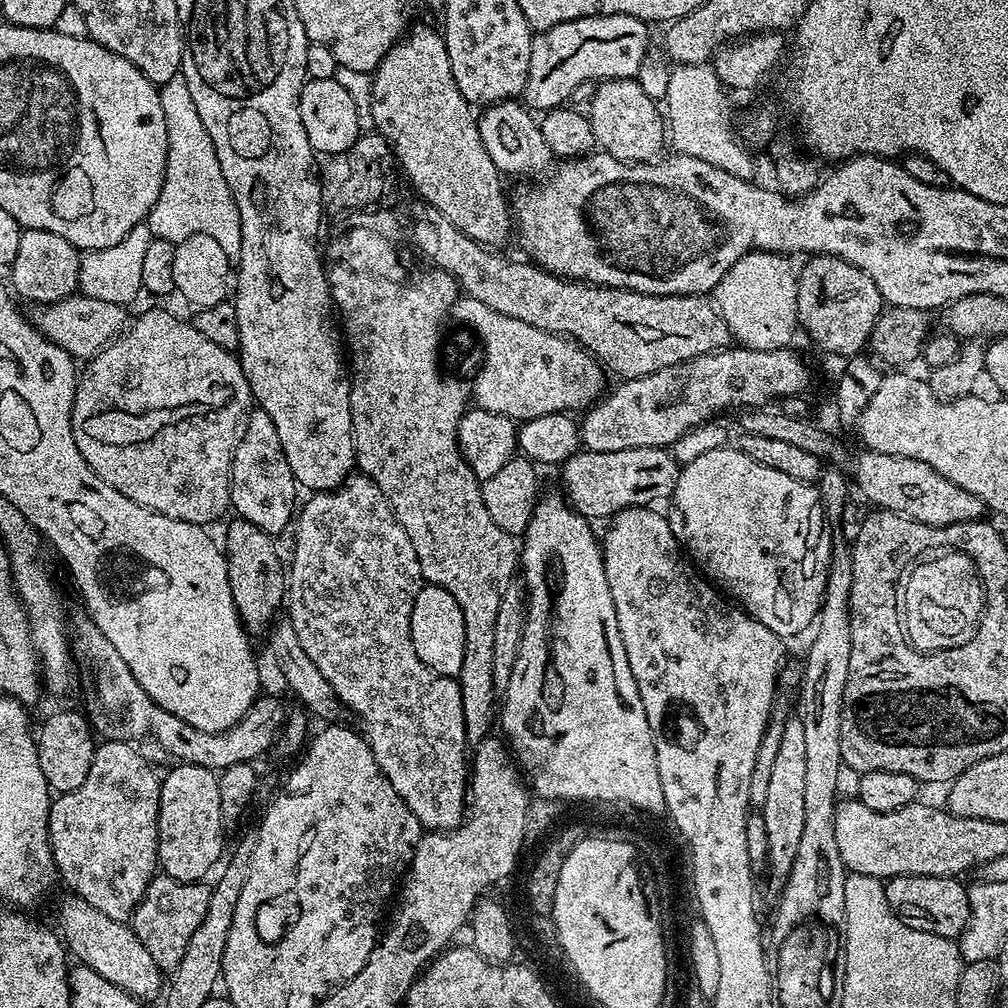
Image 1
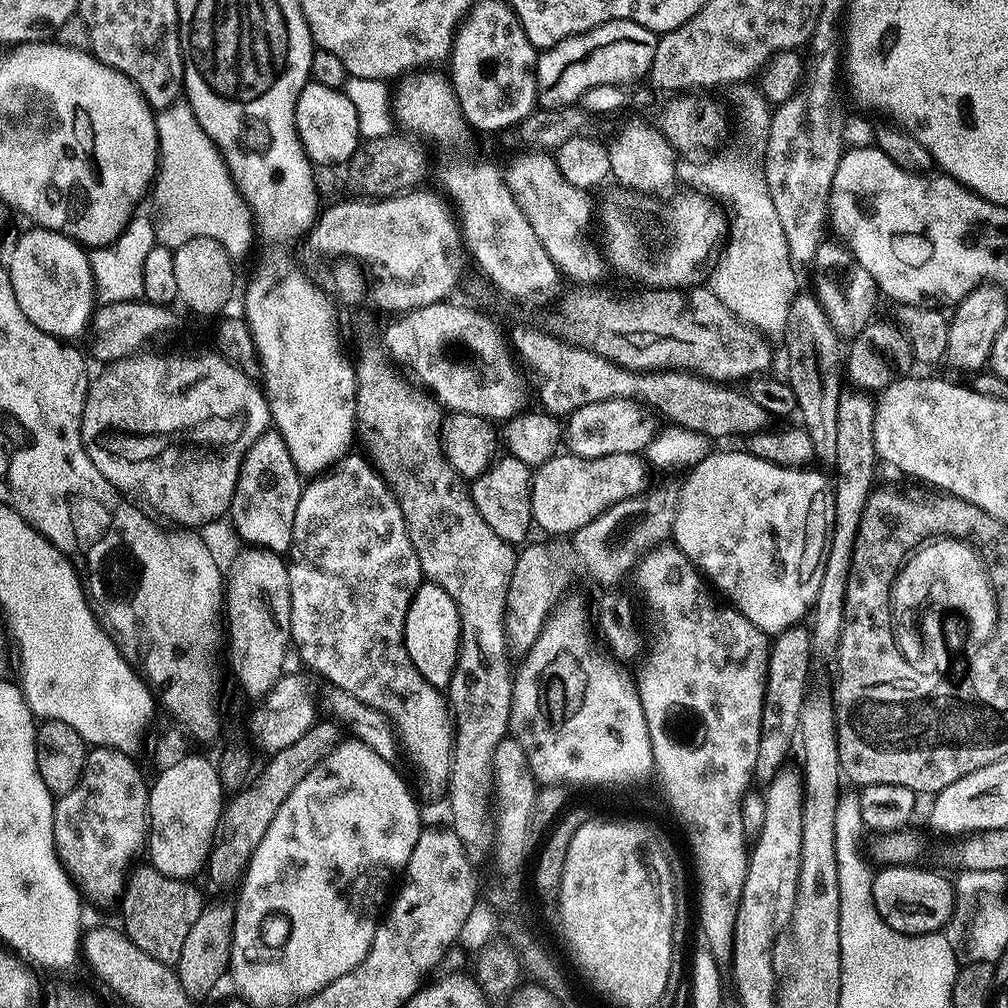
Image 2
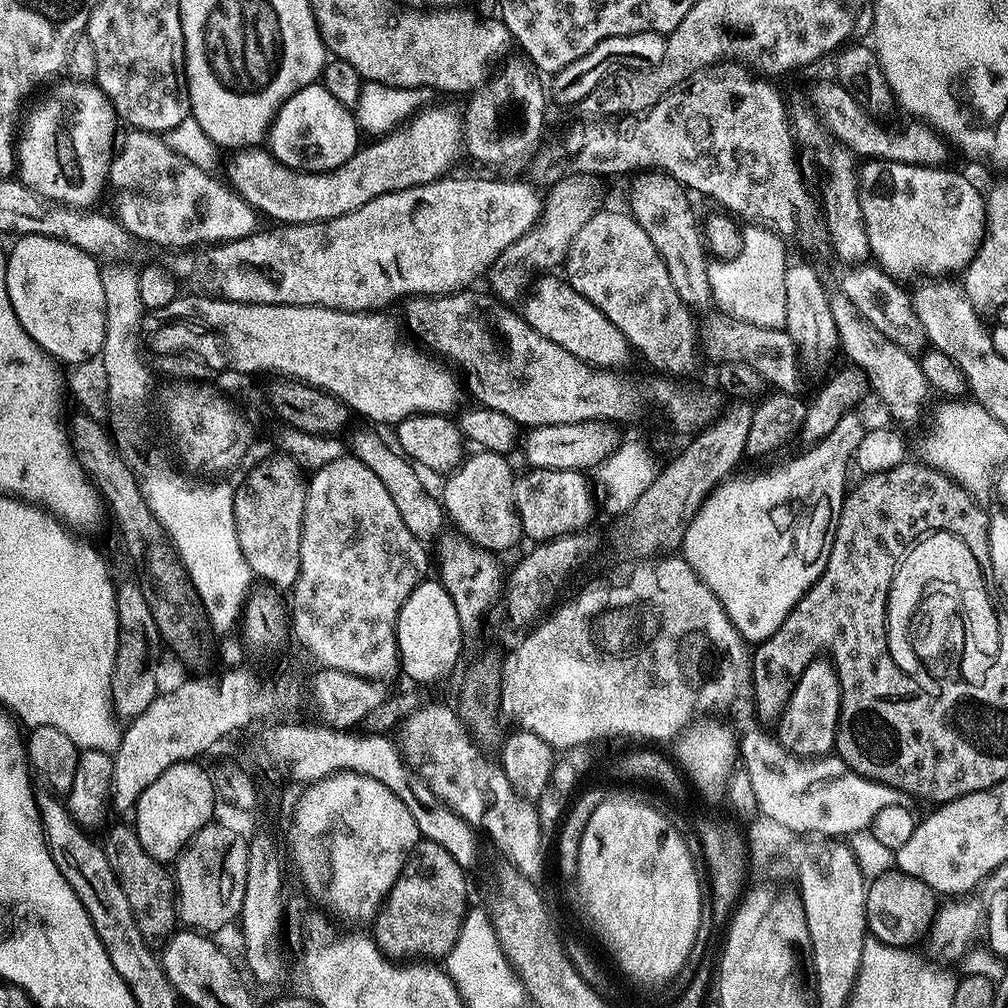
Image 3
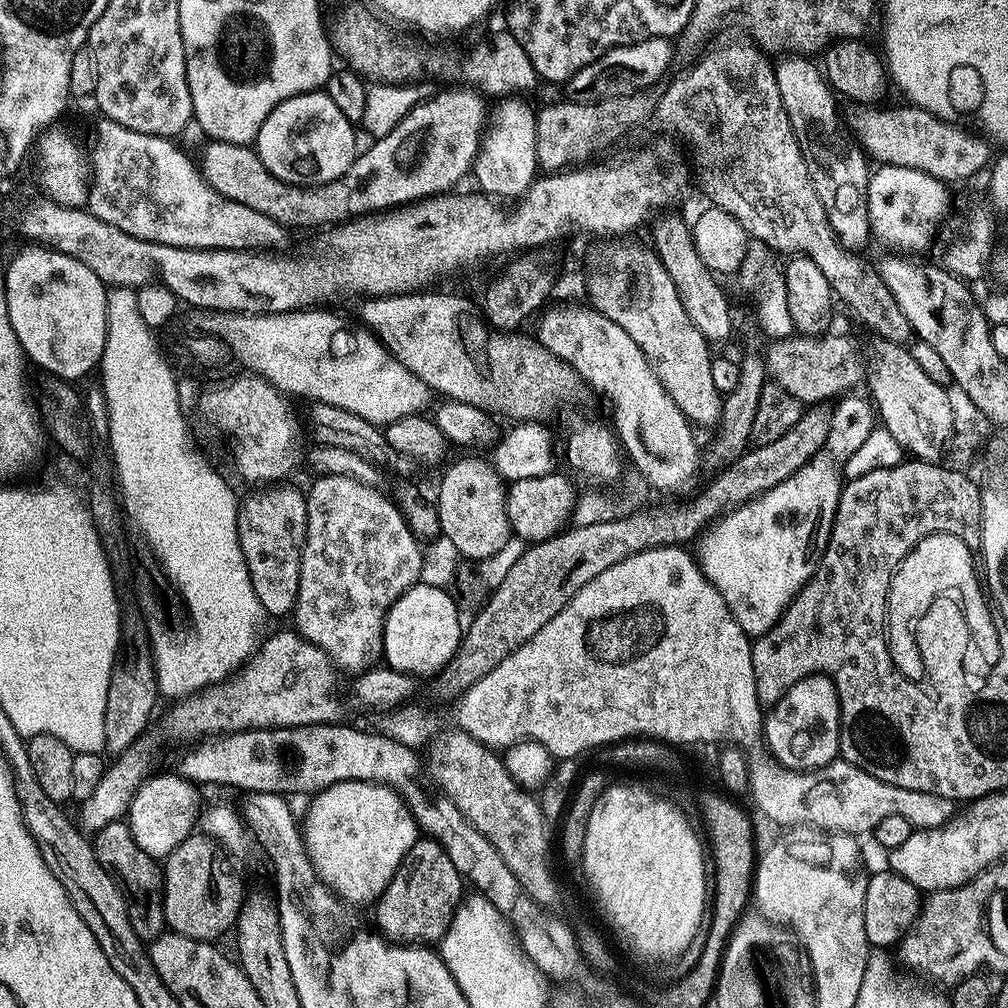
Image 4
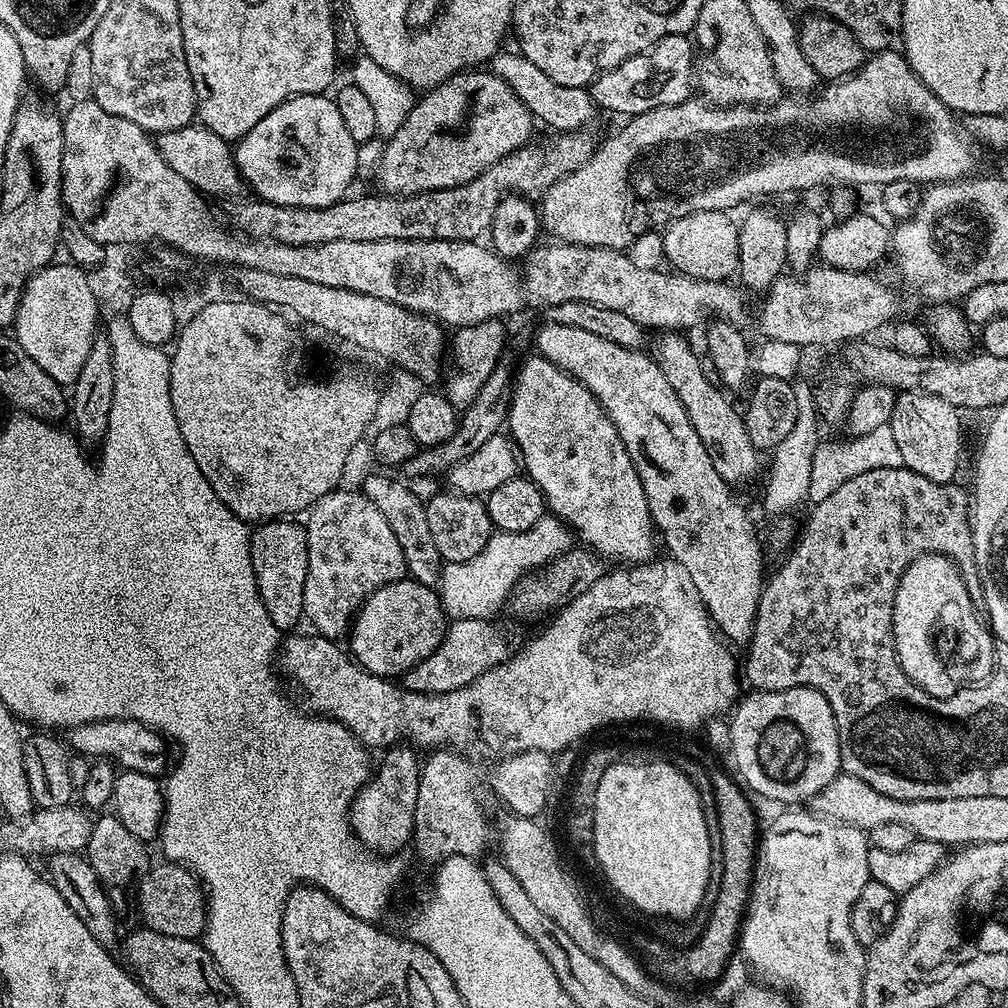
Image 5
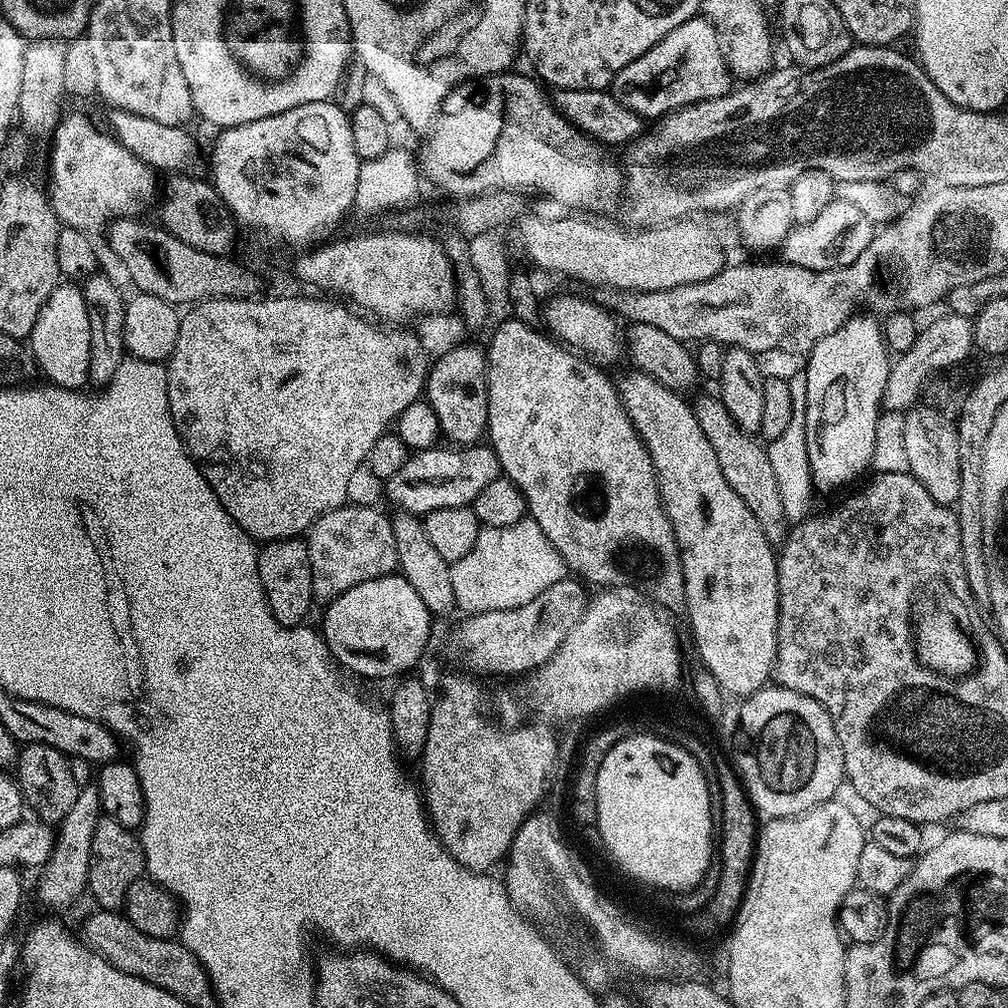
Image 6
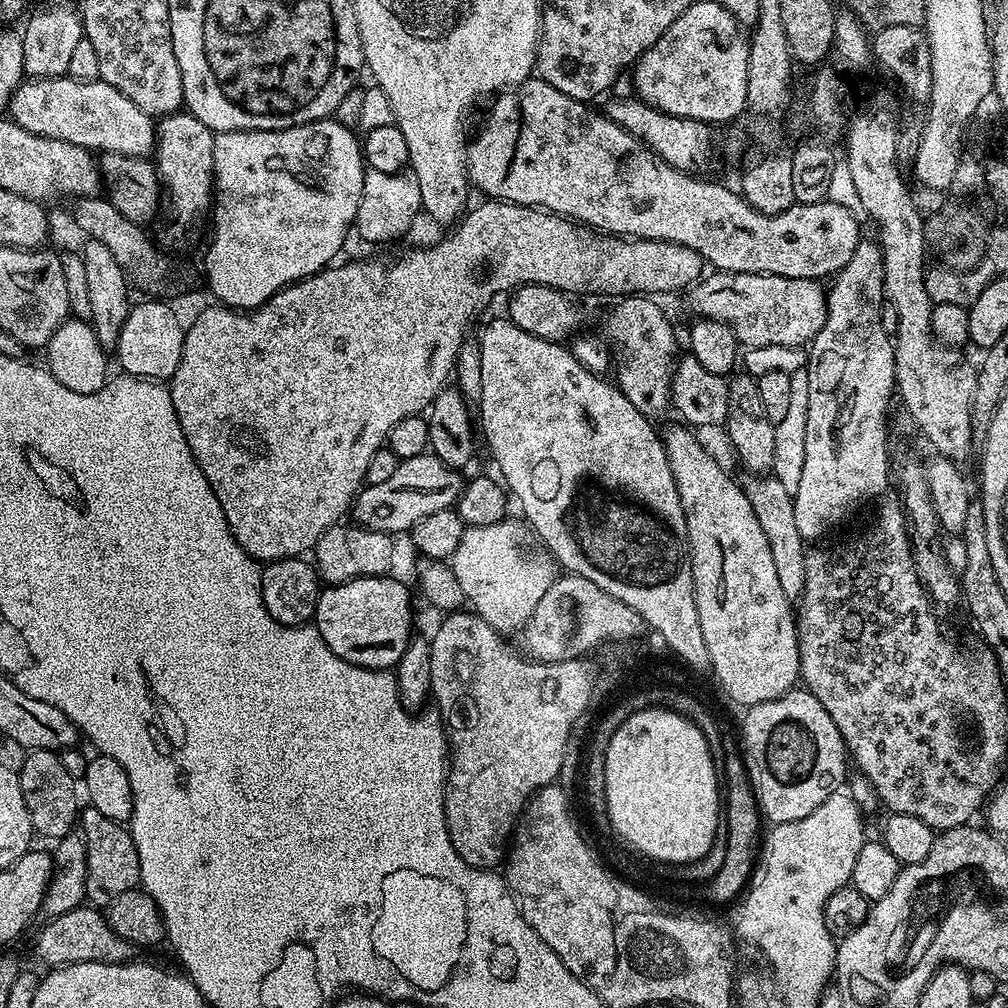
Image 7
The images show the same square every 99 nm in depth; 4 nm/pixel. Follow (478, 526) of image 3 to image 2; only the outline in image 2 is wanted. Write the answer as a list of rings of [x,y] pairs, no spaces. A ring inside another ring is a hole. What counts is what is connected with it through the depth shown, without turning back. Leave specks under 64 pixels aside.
[[[504,454],[493,461],[491,467],[471,483],[469,489],[472,502],[486,524],[494,530],[494,534],[513,546],[523,545],[529,539],[527,536],[533,527],[530,506],[531,473],[528,464]]]

